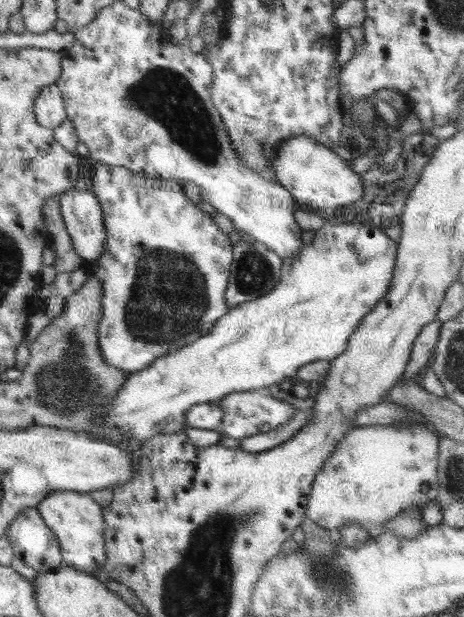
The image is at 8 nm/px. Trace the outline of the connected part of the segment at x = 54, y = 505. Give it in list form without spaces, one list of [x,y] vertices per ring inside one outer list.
[[[55,491],[43,498],[36,509],[47,527],[53,531],[65,566],[73,566],[89,574],[103,569],[106,560],[103,509],[87,492]]]

